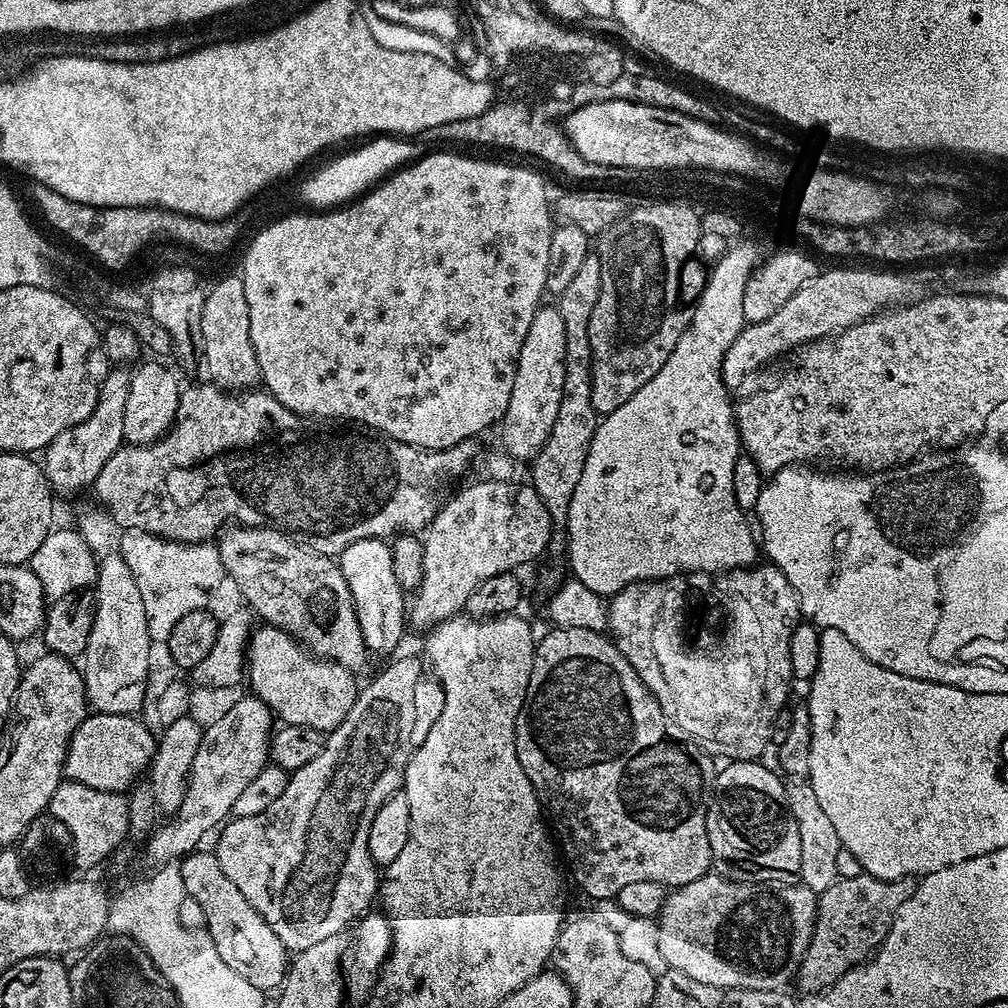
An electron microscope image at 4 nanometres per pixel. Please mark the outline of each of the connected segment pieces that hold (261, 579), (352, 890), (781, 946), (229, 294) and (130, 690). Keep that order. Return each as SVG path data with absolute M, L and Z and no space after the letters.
M228 526L219 533L218 547L222 566L227 579L236 583L238 591L257 617L265 625L282 629L287 636L292 636L298 644L304 645L319 660L333 660L338 666L346 666L353 674L368 664L370 653L358 622L356 604L350 594L350 586L342 574L339 563L331 556L323 556L299 544L285 532L276 528L245 528Z
M402 656L392 661L370 684L365 687L363 685L357 691L356 701L350 714L346 714L344 721L327 733L322 754L318 754L318 758L314 758L314 762L306 762L306 766L302 766L289 775L286 790L282 794L282 798L278 798L278 802L270 802L270 806L266 806L264 812L229 819L219 829L220 841L214 845L214 851L222 866L222 874L226 874L226 878L230 878L230 882L234 882L234 886L238 886L238 890L242 890L246 902L250 902L250 906L254 906L254 910L258 910L258 914L262 914L262 918L270 926L270 930L274 930L274 934L278 934L278 938L282 938L289 953L297 954L309 949L319 941L324 941L330 935L343 933L348 928L347 924L351 925L353 922L359 921L371 909L368 907L371 906L372 899L374 901L377 899L378 866L370 858L370 850L368 849L370 822L374 818L374 814L378 814L378 806L382 806L382 802L386 802L386 798L390 798L395 792L403 789L406 766L408 759L411 758L408 754L408 732L412 732L412 724L392 724L392 716L396 716L396 720L400 720L400 716L404 716L404 720L412 720L412 691L419 687L421 682L420 664L414 657Z
M709 874L667 893L658 913L658 946L669 968L721 990L780 990L793 983L816 929L817 893L803 884L737 884Z
M239 275L224 276L213 288L207 289L202 306L202 360L208 363L211 383L225 390L252 390L257 387L260 367L250 342L250 306L246 306L246 290Z
M95 507L84 508L77 514L75 528L98 561L94 581L96 613L90 626L90 642L86 642L82 657L84 695L97 712L127 716L139 713L144 691L149 691L148 667L152 664L154 641L142 594L138 594L134 574L130 574L130 566L126 566L120 554L121 529L111 512Z

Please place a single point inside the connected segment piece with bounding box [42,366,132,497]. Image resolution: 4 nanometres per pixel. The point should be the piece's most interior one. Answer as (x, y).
(72, 462)

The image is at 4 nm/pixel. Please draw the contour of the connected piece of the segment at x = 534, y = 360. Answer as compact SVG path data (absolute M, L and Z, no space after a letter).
M542 306L534 314L534 322L530 322L530 330L526 330L526 342L522 342L522 350L518 354L518 366L514 374L514 390L510 390L510 402L504 411L504 418L499 425L500 440L503 451L517 462L531 462L542 450L546 438L550 438L550 430L554 430L554 418L558 418L558 406L562 406L562 394L566 382L566 322L562 320L559 307Z

